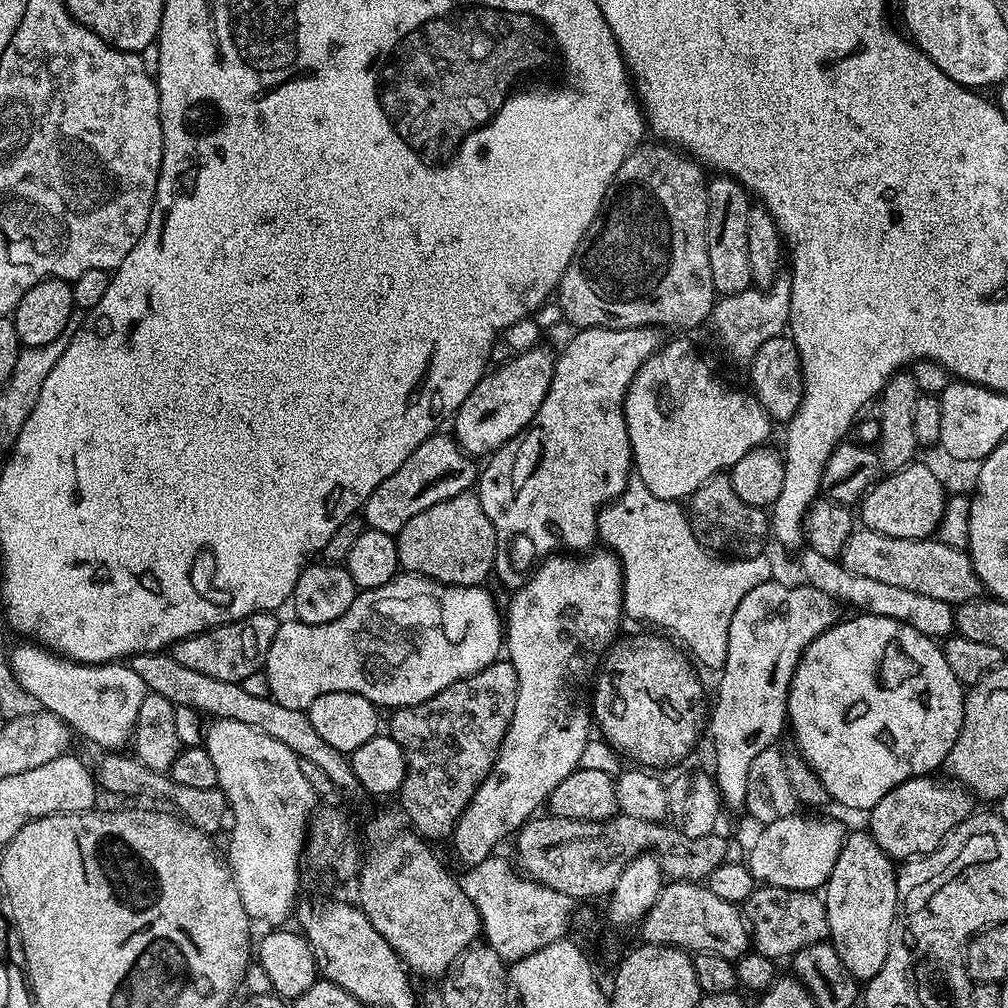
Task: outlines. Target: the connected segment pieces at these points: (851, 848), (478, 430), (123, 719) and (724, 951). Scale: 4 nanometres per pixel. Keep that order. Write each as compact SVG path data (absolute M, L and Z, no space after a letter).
M867 830L849 831L844 837L844 845L838 854L838 862L834 862L834 870L822 889L830 942L834 950L838 950L838 958L842 958L846 970L850 970L850 974L854 974L858 982L867 982L875 978L878 970L882 970L882 962L886 962L886 954L892 941L892 933L898 915L897 875L897 865L892 857L884 853L882 846L874 842L871 832Z
M537 346L515 356L504 364L485 371L484 376L470 390L466 402L456 412L454 439L469 456L487 458L503 444L510 442L538 414L550 382L554 378L556 356L545 346Z
M24 643L28 644L20 644L16 649L7 653L8 665L12 667L12 673L16 675L20 685L22 685L29 694L35 697L37 703L43 708L43 711L52 712L58 719L70 726L75 733L81 732L90 743L97 744L98 747L102 748L100 750L120 750L131 741L132 728L136 724L136 719L138 718L138 706L142 706L142 698L146 695L146 689L142 682L142 678L138 678L138 674L134 674L134 670L131 666L124 662L113 662L111 664L79 664L77 660L65 660L63 656L41 646L39 643Z
M672 880L665 883L654 906L638 925L643 943L668 944L683 948L689 954L709 952L733 962L740 959L750 948L748 921L739 907L714 894L703 883L691 880Z

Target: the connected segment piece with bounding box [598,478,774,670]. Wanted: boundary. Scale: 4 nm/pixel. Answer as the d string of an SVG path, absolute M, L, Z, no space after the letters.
M639 478L629 479L620 497L601 510L598 536L616 553L624 575L623 615L632 620L649 620L665 628L660 629L665 633L673 632L668 634L697 661L719 670L726 662L730 618L734 618L738 602L754 586L773 579L772 560L768 554L747 558L721 558L713 554L698 542L687 511L680 507L677 501L650 494Z

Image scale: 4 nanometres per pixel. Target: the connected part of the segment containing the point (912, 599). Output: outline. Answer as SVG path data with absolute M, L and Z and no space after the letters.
M805 547L800 556L800 572L807 583L812 584L824 594L830 594L838 602L844 600L853 604L853 609L869 616L894 618L906 626L914 626L918 634L933 638L947 638L953 635L956 626L956 608L942 602L942 598L930 598L930 594L918 594L918 590L906 590L902 586L889 586L886 582L877 582L862 574L850 574L835 556L818 554L818 550Z

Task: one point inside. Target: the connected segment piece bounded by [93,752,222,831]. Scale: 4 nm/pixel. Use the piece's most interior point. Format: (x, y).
(126, 775)

